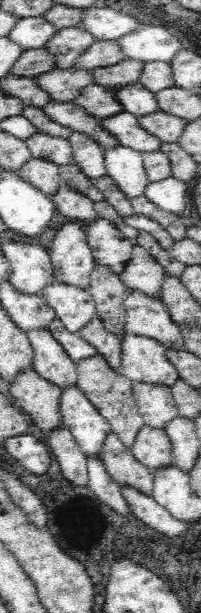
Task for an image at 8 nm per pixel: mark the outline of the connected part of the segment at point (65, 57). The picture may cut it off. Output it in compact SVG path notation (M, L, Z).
M72 26L57 30L45 44L54 55L56 68L71 68L74 61L89 48L96 38L85 27Z

